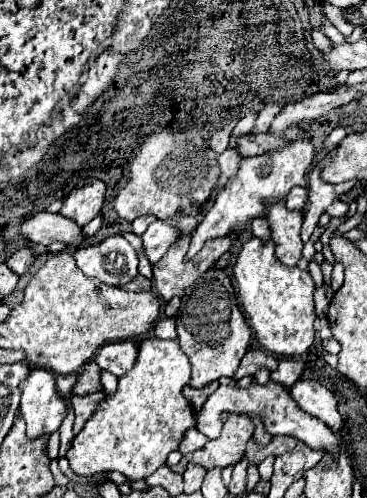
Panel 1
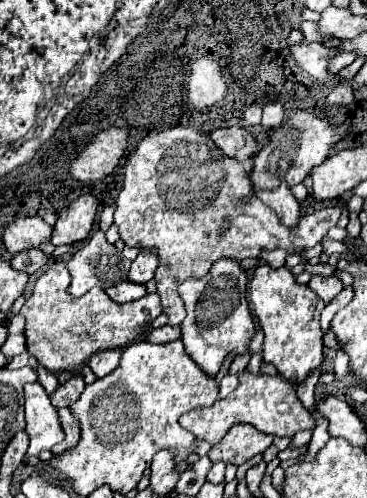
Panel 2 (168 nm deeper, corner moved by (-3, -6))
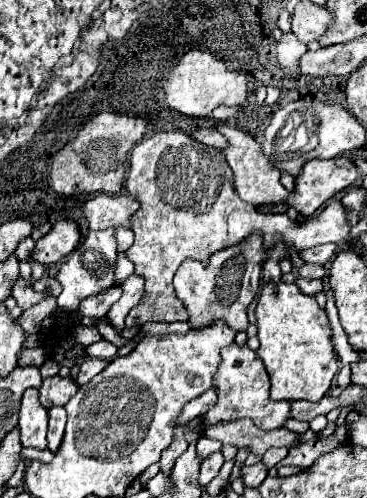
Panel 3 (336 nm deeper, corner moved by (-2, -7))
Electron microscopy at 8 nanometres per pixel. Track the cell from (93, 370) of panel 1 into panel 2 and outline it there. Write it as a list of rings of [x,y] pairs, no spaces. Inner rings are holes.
[[[74,375],[72,379],[68,379],[66,383],[62,383],[52,395],[52,405],[58,407],[70,407],[72,403],[76,403],[78,395],[84,391],[84,379],[80,375]]]

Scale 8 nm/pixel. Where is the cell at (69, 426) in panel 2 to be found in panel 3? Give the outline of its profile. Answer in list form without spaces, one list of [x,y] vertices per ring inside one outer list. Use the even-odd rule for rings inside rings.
[[[51,408],[49,410],[49,434],[47,434],[47,440],[49,440],[49,450],[53,454],[59,452],[61,448],[61,442],[63,442],[63,434],[65,434],[65,422],[67,422],[67,414],[65,414],[65,408]]]

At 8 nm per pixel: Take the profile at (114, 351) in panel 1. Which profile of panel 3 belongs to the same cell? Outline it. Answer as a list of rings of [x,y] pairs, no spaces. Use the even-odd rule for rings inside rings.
[[[89,356],[89,358],[85,358],[81,364],[79,364],[79,376],[75,378],[75,382],[81,386],[81,384],[85,384],[85,382],[89,382],[93,376],[97,376],[103,368],[107,368],[107,360],[101,360],[101,358],[93,358],[93,356]]]

